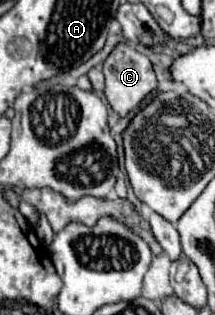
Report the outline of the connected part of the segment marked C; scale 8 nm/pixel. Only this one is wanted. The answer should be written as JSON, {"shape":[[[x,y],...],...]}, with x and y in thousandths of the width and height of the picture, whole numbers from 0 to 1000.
{"shape":[[[581,137],[544,143],[526,156],[526,168],[498,181],[498,194],[479,200],[479,238],[488,238],[488,308],[516,333],[516,346],[553,371],[581,371],[609,352],[628,352],[684,302],[730,289],[730,244],[702,213],[702,194],[665,168],[647,168],[637,156],[600,149]]]}

